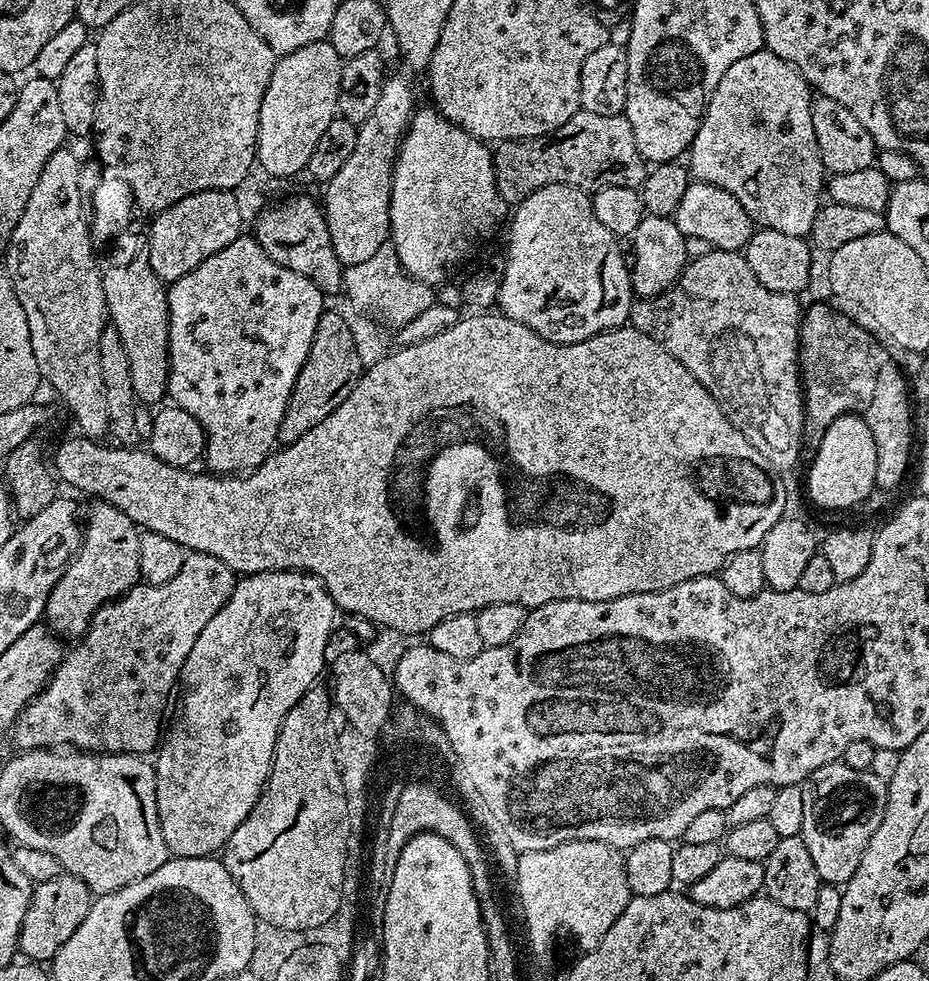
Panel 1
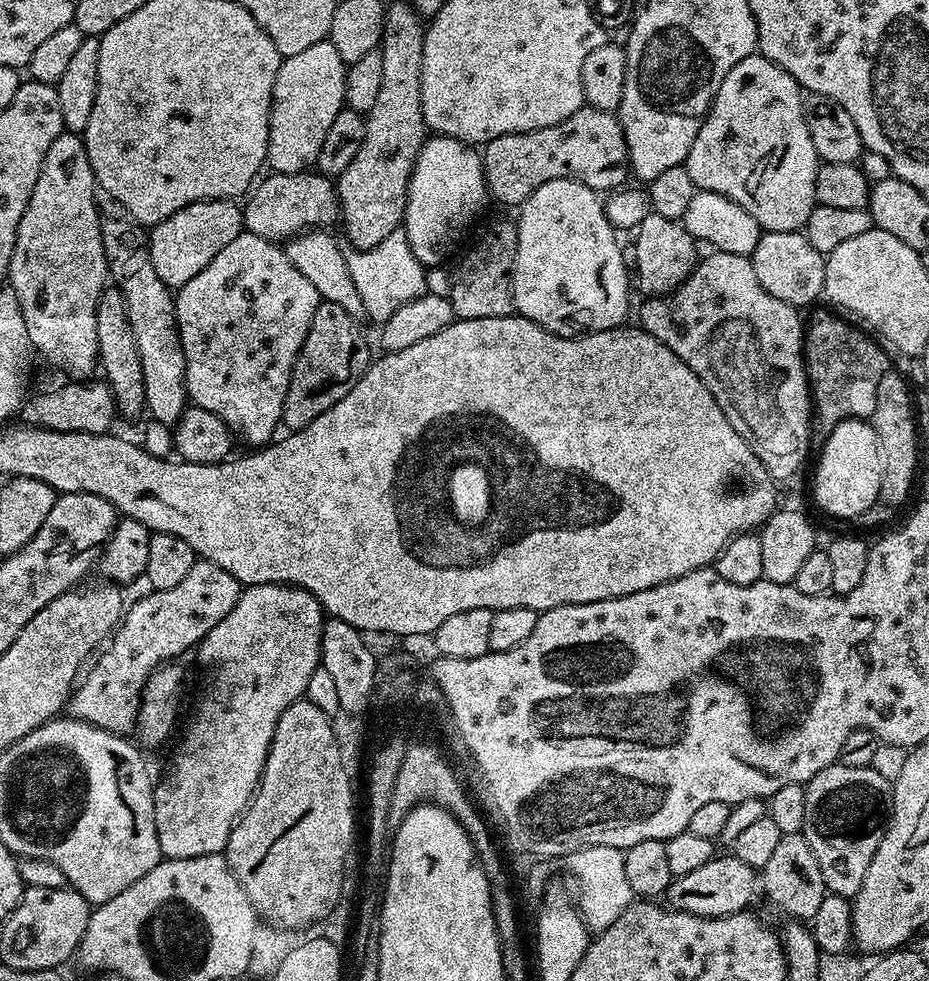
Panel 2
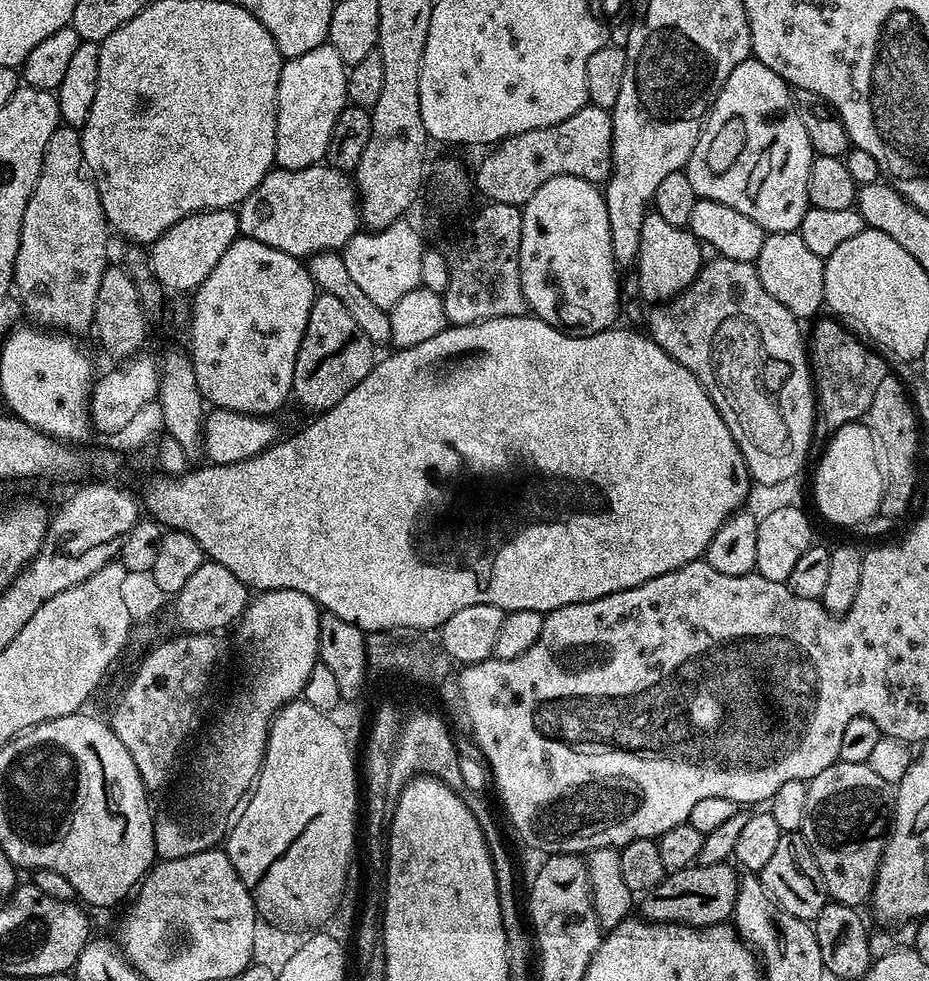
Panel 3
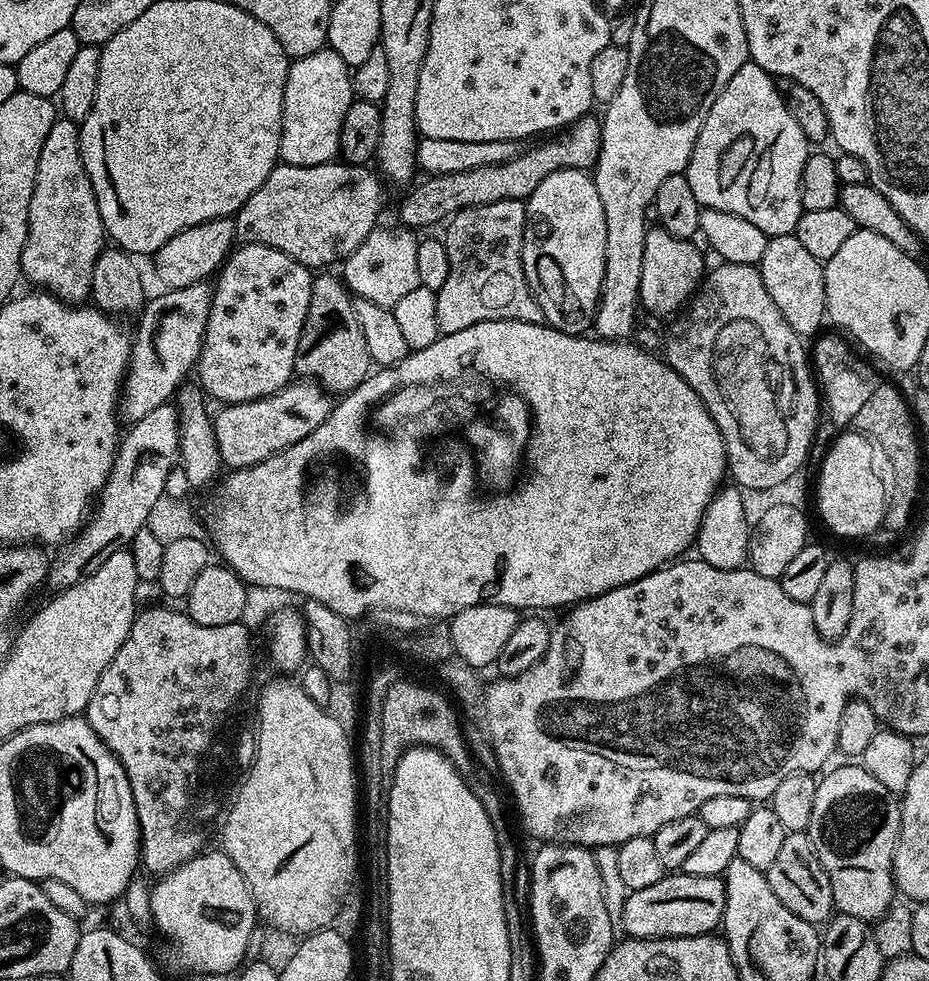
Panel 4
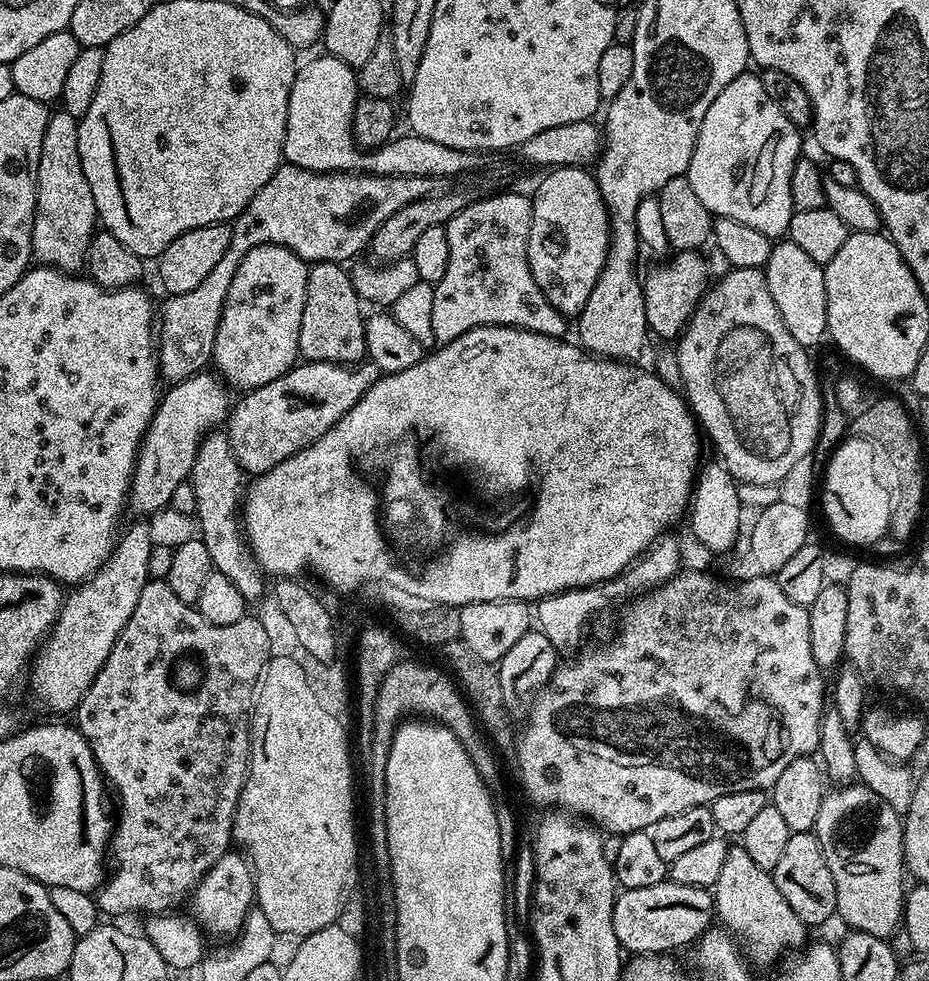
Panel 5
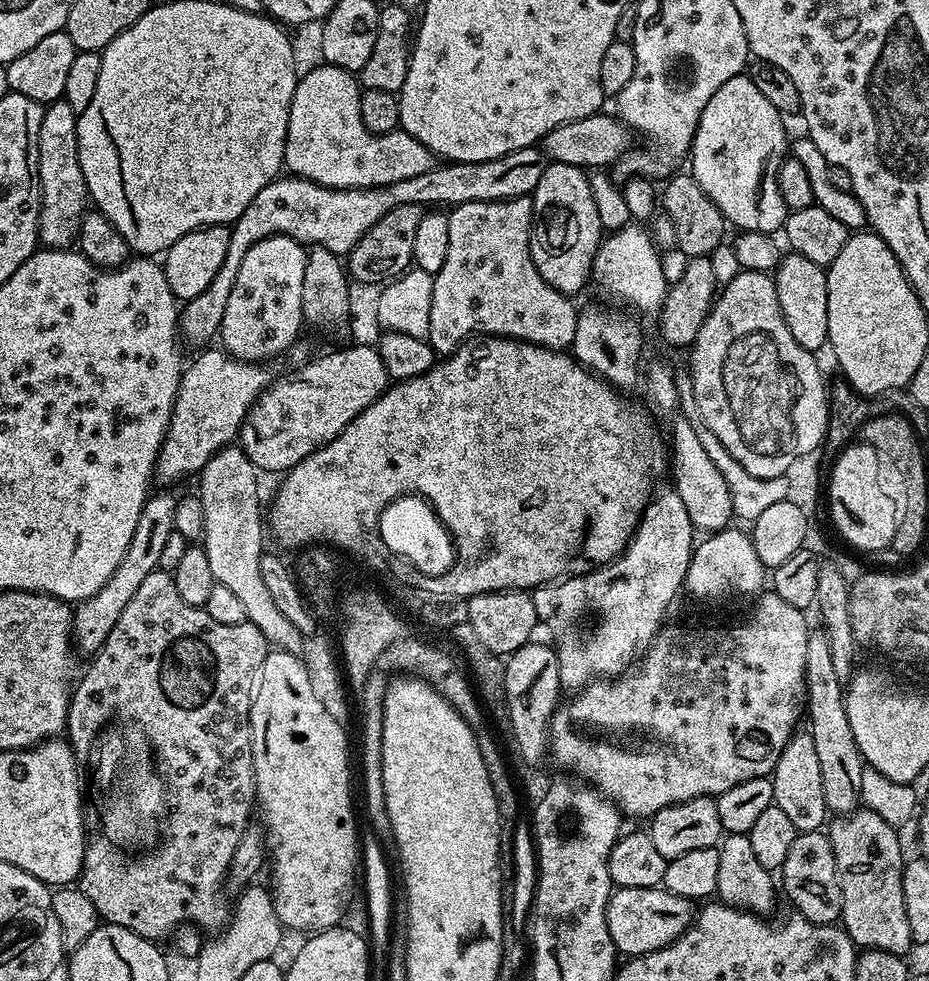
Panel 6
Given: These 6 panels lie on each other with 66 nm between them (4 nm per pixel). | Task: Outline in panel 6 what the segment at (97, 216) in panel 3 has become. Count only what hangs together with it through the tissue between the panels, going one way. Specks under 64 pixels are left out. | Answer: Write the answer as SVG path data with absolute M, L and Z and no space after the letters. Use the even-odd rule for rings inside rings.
M63 98L52 101L44 110L42 118L42 130L38 130L38 174L40 175L40 238L39 243L46 248L66 248L71 249L77 243L80 235L80 220L85 212L90 208L90 197L88 195L88 187L86 186L86 178L82 174L82 166L78 162L78 134L76 133L76 117L78 113L70 110L70 106Z

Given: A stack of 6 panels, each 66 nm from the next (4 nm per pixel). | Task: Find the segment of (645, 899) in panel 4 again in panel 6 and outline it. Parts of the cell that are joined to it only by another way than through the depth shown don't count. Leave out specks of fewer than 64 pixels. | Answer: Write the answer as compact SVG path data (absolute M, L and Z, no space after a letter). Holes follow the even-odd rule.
M663 886L659 888L616 888L608 899L606 922L610 938L617 953L625 957L645 956L674 942L691 928L696 919L697 905L685 896L670 894Z

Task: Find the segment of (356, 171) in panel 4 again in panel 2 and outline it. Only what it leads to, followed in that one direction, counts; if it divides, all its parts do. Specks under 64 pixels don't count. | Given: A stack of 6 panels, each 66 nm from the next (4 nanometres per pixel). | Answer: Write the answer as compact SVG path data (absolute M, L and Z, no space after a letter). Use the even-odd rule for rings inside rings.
M315 170L294 174L272 172L266 176L243 201L244 228L247 231L273 242L284 242L299 232L314 228L327 229L332 226L328 224L337 223L340 200L336 197L335 183L329 177L321 176Z

